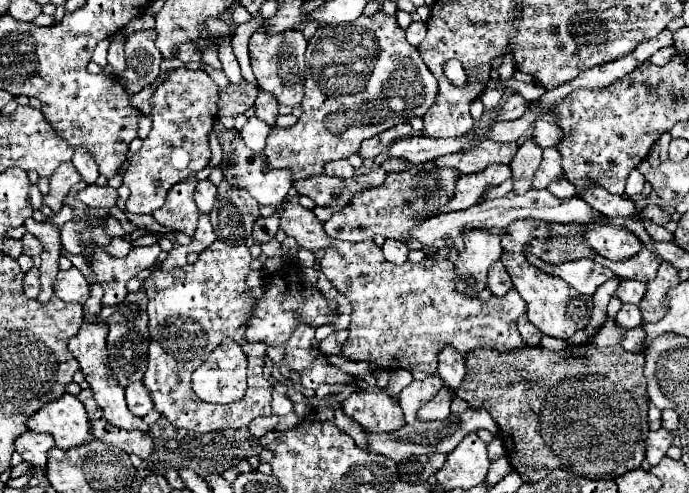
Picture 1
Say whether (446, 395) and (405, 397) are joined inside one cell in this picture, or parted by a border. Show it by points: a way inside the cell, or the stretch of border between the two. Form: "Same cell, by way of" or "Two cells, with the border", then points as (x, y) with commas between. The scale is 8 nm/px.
Two cells, with the border (418, 419), (417, 414), (419, 410), (425, 404), (428, 404), (439, 390), (446, 387)

